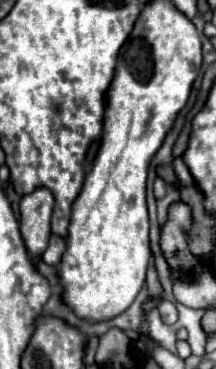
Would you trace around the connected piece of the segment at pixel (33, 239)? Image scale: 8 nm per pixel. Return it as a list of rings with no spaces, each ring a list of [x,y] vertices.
[[[41,186],[35,192],[27,194],[21,198],[21,236],[25,242],[25,248],[29,252],[29,258],[33,264],[37,264],[41,260],[41,254],[47,248],[49,242],[49,220],[51,220],[51,210],[53,210],[53,194]]]

